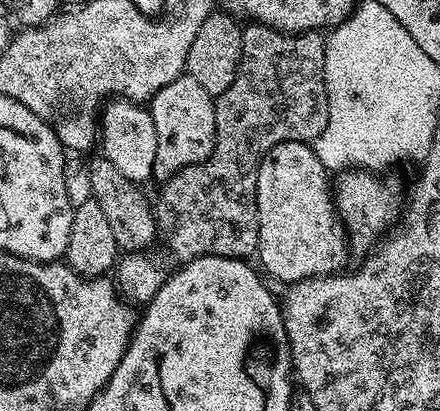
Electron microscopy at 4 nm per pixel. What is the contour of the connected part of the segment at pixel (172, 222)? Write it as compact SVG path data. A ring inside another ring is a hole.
M250 22L242 30L243 49L241 50L241 64L237 70L235 81L231 81L230 87L215 99L215 149L201 163L196 163L190 167L184 167L182 171L177 171L170 179L164 180L160 184L161 192L155 199L155 214L157 216L157 230L160 238L165 238L165 243L169 246L169 251L173 255L178 255L178 260L188 261L198 259L201 255L214 255L215 257L231 257L232 259L248 260L256 256L259 245L259 213L257 212L257 174L259 165L263 157L275 145L286 143L287 141L299 141L309 143L327 129L329 120L329 102L327 101L327 89L325 88L325 40L326 36L320 31L299 31L290 33L287 31L276 31L273 27L268 27L262 23Z

